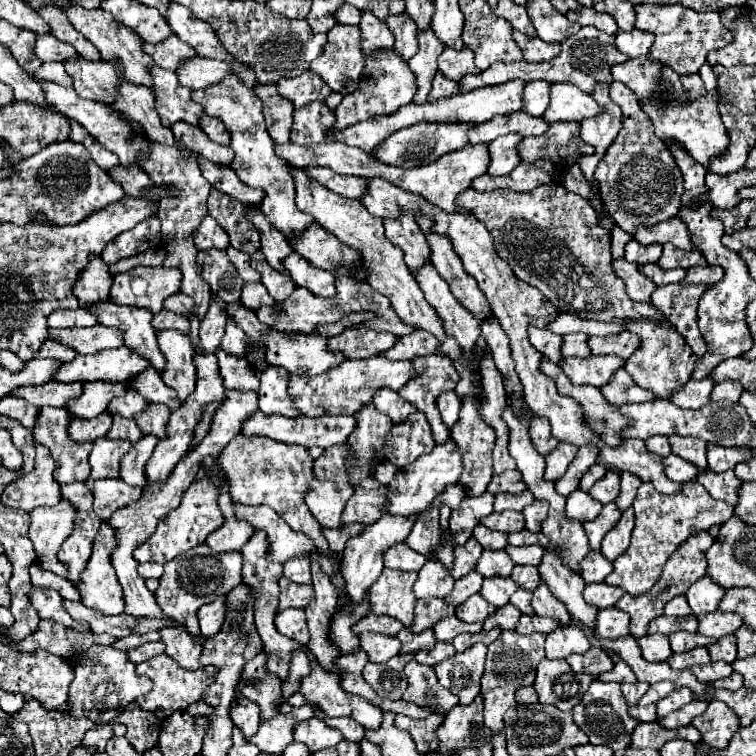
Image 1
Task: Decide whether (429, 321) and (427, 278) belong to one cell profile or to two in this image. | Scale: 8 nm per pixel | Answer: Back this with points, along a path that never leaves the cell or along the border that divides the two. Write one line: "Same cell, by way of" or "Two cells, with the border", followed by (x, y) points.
Two cells, with the border (414, 274), (421, 292), (424, 292), (425, 300), (439, 313), (444, 329), (448, 332), (448, 335), (456, 338), (457, 344), (464, 350), (463, 360)

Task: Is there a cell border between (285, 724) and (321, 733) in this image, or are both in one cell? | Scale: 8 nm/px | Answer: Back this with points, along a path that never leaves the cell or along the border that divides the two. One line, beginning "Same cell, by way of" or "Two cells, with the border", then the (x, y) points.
Two cells, with the border (294, 741), (294, 731), (296, 730), (296, 725), (298, 723), (301, 723), (302, 721), (307, 721), (312, 717), (317, 717)

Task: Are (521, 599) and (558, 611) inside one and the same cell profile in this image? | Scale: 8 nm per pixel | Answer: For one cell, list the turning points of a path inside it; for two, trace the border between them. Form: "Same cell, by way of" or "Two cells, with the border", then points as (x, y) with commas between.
Two cells, with the border (533, 592), (531, 604), (534, 608), (535, 614)

